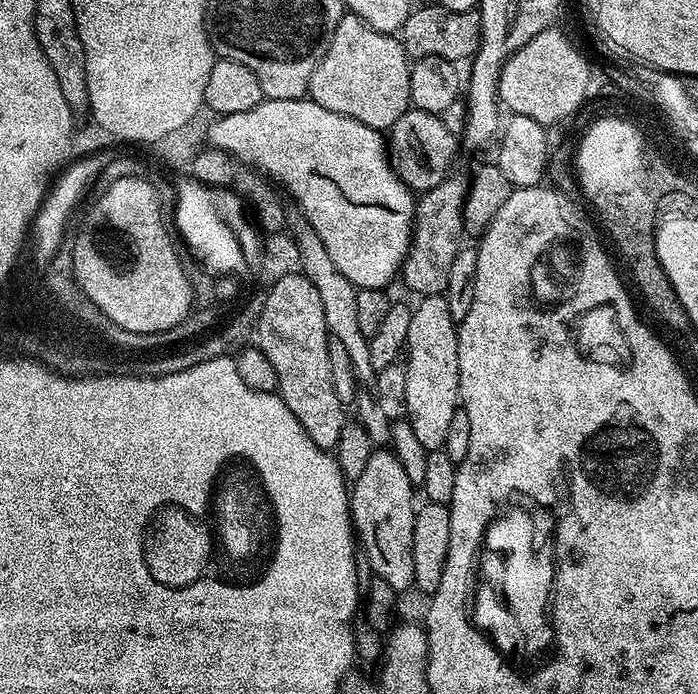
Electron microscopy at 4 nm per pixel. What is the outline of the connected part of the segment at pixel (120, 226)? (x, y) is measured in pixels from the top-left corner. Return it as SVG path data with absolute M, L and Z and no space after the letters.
M122 177L109 183L88 212L76 240L71 241L75 287L84 292L92 306L106 314L122 331L138 334L165 332L178 326L193 311L189 278L183 272L181 253L168 237L166 219L159 213L159 200L150 179Z

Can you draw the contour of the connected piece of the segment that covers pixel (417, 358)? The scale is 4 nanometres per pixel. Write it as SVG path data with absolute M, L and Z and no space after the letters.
M443 294L425 296L419 303L412 308L406 345L408 365L404 368L404 408L408 411L406 419L425 450L439 452L446 442L446 433L456 409L462 404L456 337L458 321L450 314L450 306L446 306Z

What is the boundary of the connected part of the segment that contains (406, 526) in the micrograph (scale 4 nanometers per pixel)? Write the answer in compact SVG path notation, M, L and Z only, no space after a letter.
M377 447L362 474L350 484L352 526L358 542L370 558L375 579L386 582L396 593L414 585L414 518L418 499L402 463L387 447Z

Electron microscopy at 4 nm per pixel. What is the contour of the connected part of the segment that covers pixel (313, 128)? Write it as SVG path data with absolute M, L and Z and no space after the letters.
M267 98L260 101L254 110L246 110L242 114L230 114L213 119L213 124L208 128L207 143L213 148L220 148L224 152L230 153L237 158L241 164L248 165L249 168L263 174L267 179L280 184L300 203L303 219L322 238L322 246L326 246L326 254L330 254L330 259L350 282L355 284L357 289L362 288L382 288L387 289L388 283L392 279L401 275L404 267L404 259L408 256L408 247L412 244L412 225L416 218L416 200L414 199L413 189L409 188L407 183L402 179L400 173L395 172L392 168L391 159L386 151L386 140L377 129L366 126L354 118L346 118L318 106L311 98L303 100L269 100Z

